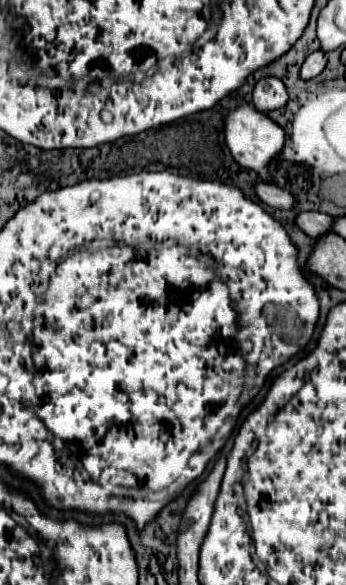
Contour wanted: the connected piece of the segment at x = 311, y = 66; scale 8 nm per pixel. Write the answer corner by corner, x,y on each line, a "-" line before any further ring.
317,50
317,52
309,54
307,60
301,66
301,80
313,80
315,76
319,76
325,70
325,64
327,64
327,60
325,60
323,50

